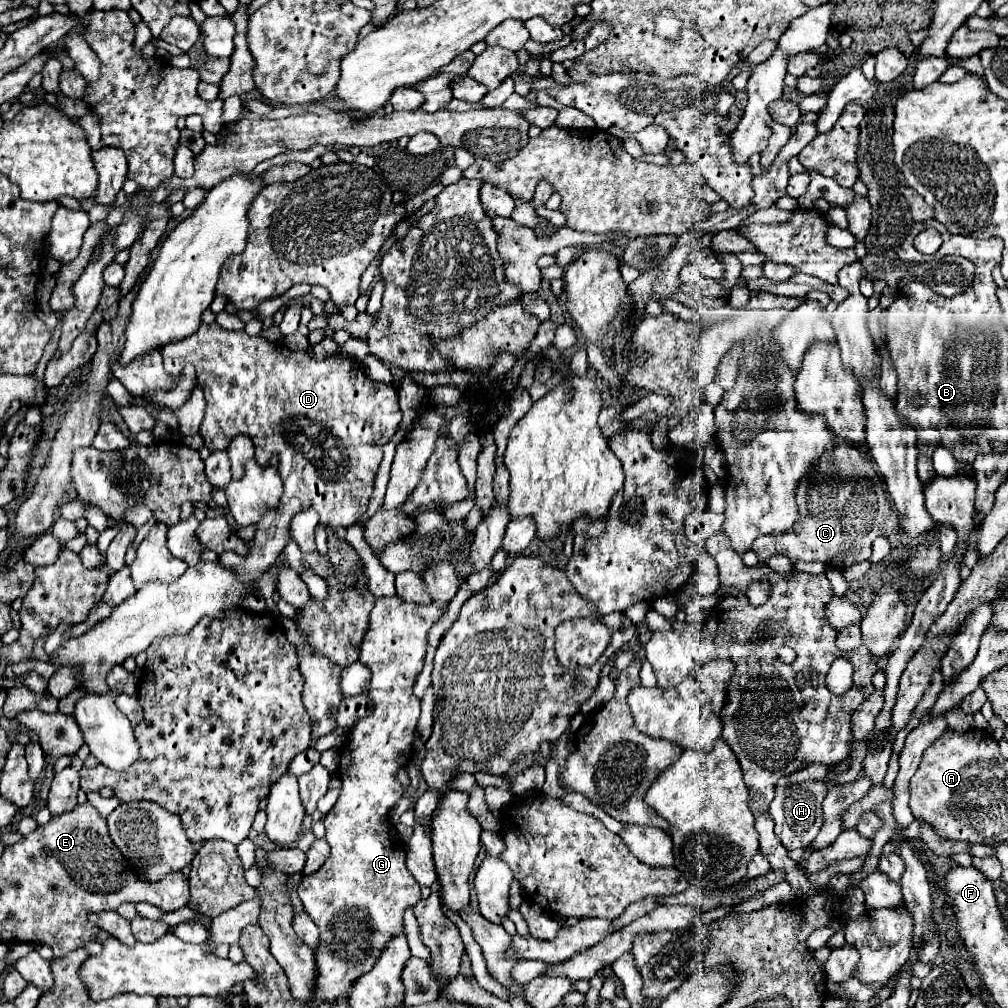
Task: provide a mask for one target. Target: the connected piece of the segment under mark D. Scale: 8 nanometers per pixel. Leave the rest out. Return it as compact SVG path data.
M202 323L196 333L186 339L166 343L162 349L164 369L168 375L178 377L186 363L196 367L198 385L204 391L206 411L200 425L200 437L210 451L228 449L236 435L246 435L252 439L256 449L256 461L260 467L274 467L284 483L284 495L280 505L264 515L258 523L258 533L254 537L254 547L246 557L232 555L224 551L218 563L240 575L242 581L256 581L280 555L284 545L290 541L288 527L296 513L304 509L316 509L320 515L320 525L324 527L350 527L368 509L368 499L372 495L374 477L382 461L382 447L398 431L402 413L398 407L396 387L374 383L366 377L362 365L344 357L340 353L330 355L322 361L310 357L308 351L290 351L286 345L268 343L262 337L250 337L244 331L226 331L220 325Z

